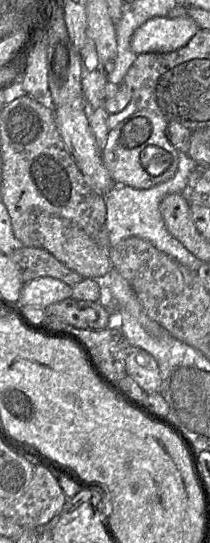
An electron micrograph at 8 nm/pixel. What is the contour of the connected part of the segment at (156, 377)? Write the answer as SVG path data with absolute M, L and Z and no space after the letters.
M129 345L126 372L147 394L159 391L162 382L160 370L146 351Z

